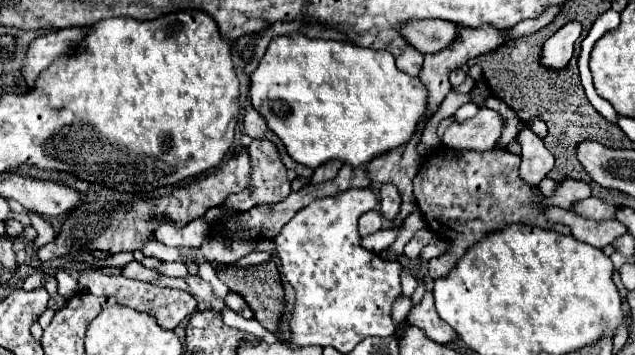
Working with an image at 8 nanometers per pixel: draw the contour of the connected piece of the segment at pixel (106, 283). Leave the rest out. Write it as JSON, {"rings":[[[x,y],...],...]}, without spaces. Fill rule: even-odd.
{"rings":[[[79,271],[77,283],[79,283],[79,291],[93,293],[93,295],[105,295],[105,297],[117,297],[119,305],[127,305],[131,309],[145,311],[145,313],[153,315],[163,329],[175,329],[185,317],[193,315],[195,309],[197,309],[195,297],[185,293],[185,291],[169,289],[169,287],[165,287],[165,289],[163,287],[155,287],[151,283],[133,281],[133,279],[127,279],[123,275],[103,275],[99,271]]]}

